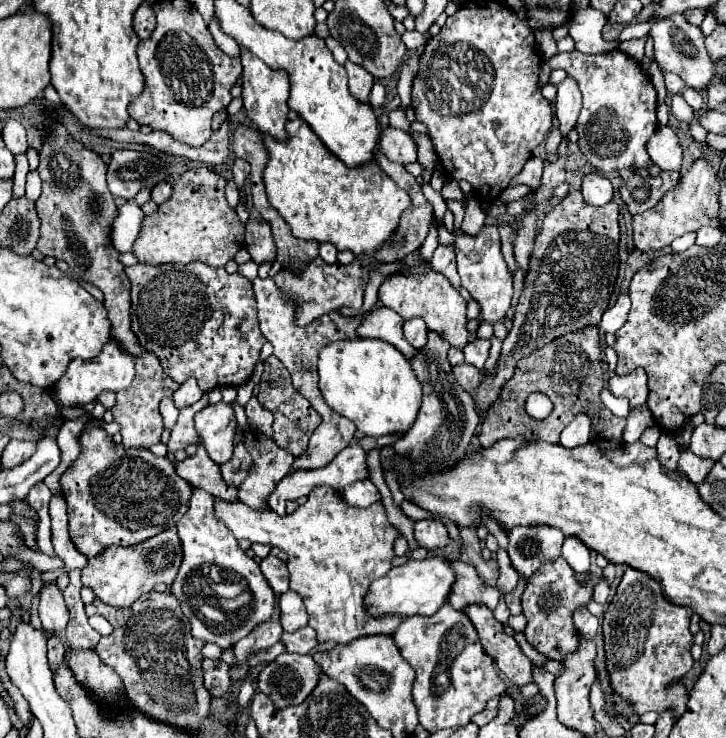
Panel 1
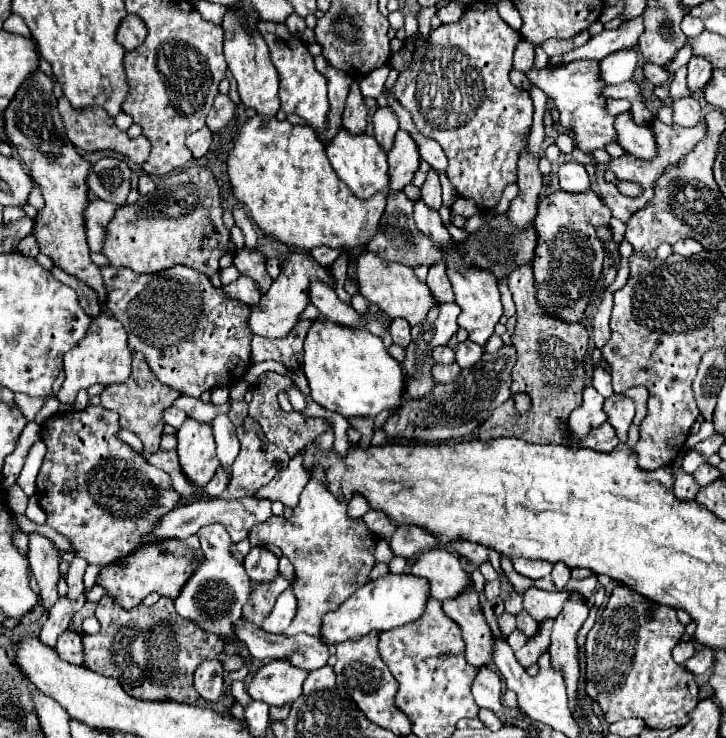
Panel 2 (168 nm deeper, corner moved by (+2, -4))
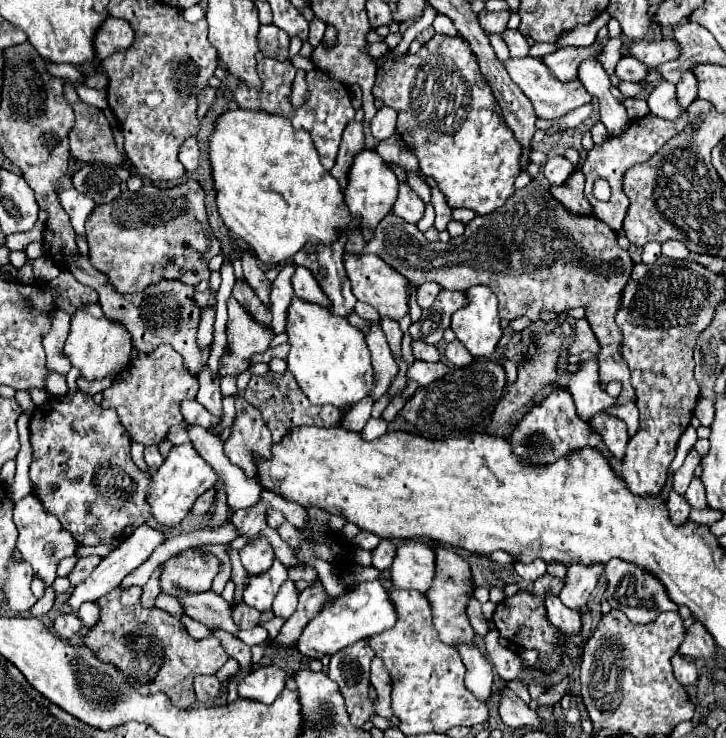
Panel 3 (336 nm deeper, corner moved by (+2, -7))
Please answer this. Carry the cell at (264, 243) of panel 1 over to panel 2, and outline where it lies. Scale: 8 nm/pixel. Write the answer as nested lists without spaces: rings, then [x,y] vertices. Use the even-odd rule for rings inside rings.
[[[237,248],[235,252],[235,260],[233,260],[235,268],[243,274],[243,276],[249,276],[253,278],[257,284],[259,284],[259,290],[261,292],[267,292],[273,278],[269,276],[265,264],[267,264],[267,258],[257,252],[257,250],[249,250],[249,248]]]

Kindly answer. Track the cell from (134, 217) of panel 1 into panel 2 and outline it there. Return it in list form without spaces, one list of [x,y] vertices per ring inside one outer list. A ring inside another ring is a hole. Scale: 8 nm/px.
[[[99,198],[91,200],[87,212],[85,212],[85,226],[87,226],[87,242],[91,252],[101,252],[105,242],[105,230],[111,222],[111,216],[115,216],[115,210],[119,206],[103,202]]]

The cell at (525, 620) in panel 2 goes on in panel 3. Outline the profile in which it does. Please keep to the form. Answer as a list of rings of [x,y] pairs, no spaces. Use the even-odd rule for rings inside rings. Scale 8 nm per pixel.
[[[471,591],[471,597],[469,597],[469,603],[467,603],[467,617],[471,621],[471,627],[475,629],[477,635],[485,637],[485,633],[489,631],[489,625],[487,621],[483,619],[483,613],[481,613],[481,603],[473,597],[473,591]]]

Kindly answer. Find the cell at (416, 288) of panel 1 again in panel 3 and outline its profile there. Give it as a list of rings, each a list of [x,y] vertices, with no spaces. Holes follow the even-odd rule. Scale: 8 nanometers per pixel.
[[[345,253],[343,255],[343,265],[347,271],[347,277],[351,281],[351,289],[353,295],[357,297],[357,301],[363,301],[371,307],[375,307],[379,311],[381,317],[389,317],[399,321],[403,315],[409,313],[409,305],[407,305],[407,279],[399,273],[395,273],[395,269],[391,269],[385,261],[381,261],[379,257],[371,255],[371,253]]]

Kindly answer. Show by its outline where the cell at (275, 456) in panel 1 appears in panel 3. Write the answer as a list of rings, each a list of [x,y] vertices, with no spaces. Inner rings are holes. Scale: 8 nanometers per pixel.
[[[243,397],[235,399],[237,415],[231,425],[231,435],[225,441],[223,449],[225,455],[239,465],[247,477],[255,479],[255,455],[271,457],[271,433],[267,425],[261,419],[259,409],[255,409],[251,403],[247,403]]]

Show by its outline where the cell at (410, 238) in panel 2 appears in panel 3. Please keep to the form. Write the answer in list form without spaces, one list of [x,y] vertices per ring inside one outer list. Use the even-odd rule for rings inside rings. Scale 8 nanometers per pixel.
[[[531,181],[493,213],[469,221],[465,233],[455,237],[453,243],[429,243],[415,225],[391,213],[377,225],[373,239],[363,251],[377,253],[413,285],[433,281],[457,291],[487,285],[499,299],[499,317],[507,321],[525,315],[531,321],[539,321],[541,311],[561,313],[571,307],[585,307],[585,319],[601,347],[597,355],[601,381],[621,381],[627,387],[631,385],[629,369],[619,353],[623,335],[615,323],[615,313],[633,261],[629,251],[617,245],[617,233],[603,221],[573,215],[543,185]]]

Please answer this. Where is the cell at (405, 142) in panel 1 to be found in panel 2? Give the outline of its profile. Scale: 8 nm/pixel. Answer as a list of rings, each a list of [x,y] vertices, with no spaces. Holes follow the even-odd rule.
[[[389,106],[379,108],[373,116],[373,136],[383,146],[385,152],[389,152],[393,148],[397,130],[399,130],[399,122],[397,122],[397,116],[393,114],[393,110]]]

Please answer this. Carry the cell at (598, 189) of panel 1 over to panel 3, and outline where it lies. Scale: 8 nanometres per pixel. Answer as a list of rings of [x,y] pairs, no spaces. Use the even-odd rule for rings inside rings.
[[[551,157],[545,167],[545,177],[549,179],[551,185],[561,185],[569,179],[569,175],[575,171],[575,165],[571,161],[567,161],[565,157]]]

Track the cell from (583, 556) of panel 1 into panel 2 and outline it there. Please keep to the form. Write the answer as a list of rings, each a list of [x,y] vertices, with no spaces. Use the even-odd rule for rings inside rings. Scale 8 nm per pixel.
[[[557,562],[557,564],[555,564],[555,568],[553,568],[553,572],[551,572],[551,576],[553,576],[555,586],[557,586],[559,590],[563,590],[563,588],[565,588],[565,584],[569,582],[569,578],[571,578],[571,568],[563,566],[563,562]]]

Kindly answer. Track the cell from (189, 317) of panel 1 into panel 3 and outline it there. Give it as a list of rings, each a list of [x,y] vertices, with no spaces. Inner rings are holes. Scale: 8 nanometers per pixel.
[[[83,255],[67,257],[67,269],[75,275],[77,281],[93,287],[99,293],[99,305],[103,307],[103,313],[127,327],[127,331],[133,337],[133,345],[141,353],[151,353],[151,349],[155,349],[157,345],[169,343],[177,353],[183,355],[183,361],[193,375],[197,375],[203,369],[203,365],[209,359],[209,347],[199,349],[197,345],[195,333],[199,325],[199,307],[193,303],[195,289],[191,285],[183,285],[181,281],[159,281],[157,285],[147,287],[143,293],[119,295],[109,285],[107,277],[99,273]]]

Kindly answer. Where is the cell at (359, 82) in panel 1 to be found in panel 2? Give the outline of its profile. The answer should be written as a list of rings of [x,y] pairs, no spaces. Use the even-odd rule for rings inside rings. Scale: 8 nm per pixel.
[[[353,80],[347,102],[345,102],[345,112],[343,112],[343,126],[351,134],[359,134],[367,126],[367,106],[359,88],[359,82]]]

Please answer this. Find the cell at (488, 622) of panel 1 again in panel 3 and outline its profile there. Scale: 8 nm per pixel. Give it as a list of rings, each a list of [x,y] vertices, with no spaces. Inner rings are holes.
[[[433,545],[435,549],[435,581],[431,585],[431,589],[425,593],[431,611],[433,611],[433,623],[435,629],[439,633],[439,639],[447,645],[453,643],[473,643],[475,631],[465,615],[465,607],[467,607],[467,595],[471,591],[471,569],[469,563],[459,557],[455,551],[445,549],[443,545]]]

